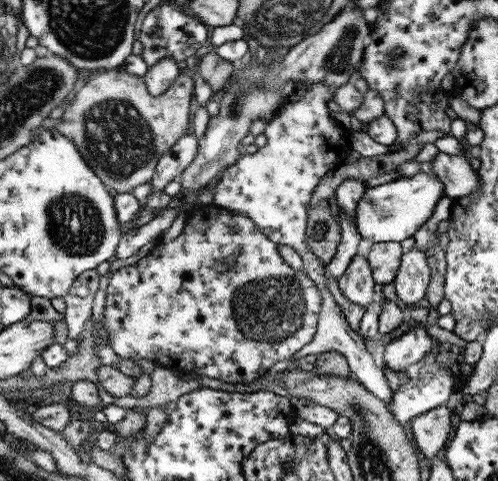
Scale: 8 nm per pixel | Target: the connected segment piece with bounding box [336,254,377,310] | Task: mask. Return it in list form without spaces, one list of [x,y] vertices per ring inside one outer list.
[[[356,254],[344,275],[336,280],[343,296],[365,310],[377,296],[374,293],[375,283],[369,260],[362,254]]]

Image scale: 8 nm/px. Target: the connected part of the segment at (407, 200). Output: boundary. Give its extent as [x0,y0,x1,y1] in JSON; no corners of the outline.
[356,172,444,242]

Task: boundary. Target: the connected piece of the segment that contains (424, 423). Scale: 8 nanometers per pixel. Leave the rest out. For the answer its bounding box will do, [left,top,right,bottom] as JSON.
[410,405,450,460]

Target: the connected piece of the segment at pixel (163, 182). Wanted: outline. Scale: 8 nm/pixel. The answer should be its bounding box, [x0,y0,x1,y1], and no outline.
[154,135,200,194]

